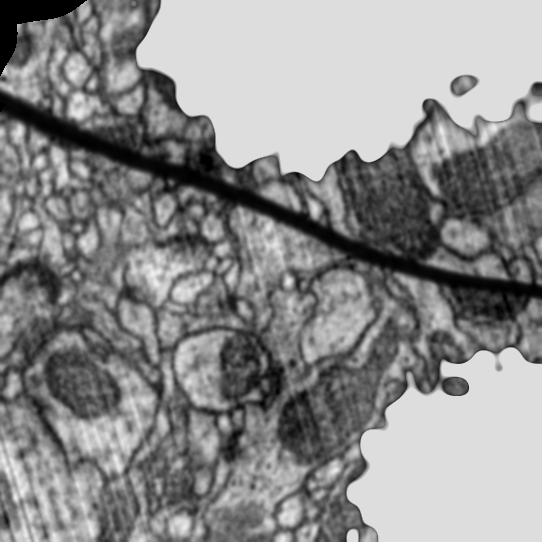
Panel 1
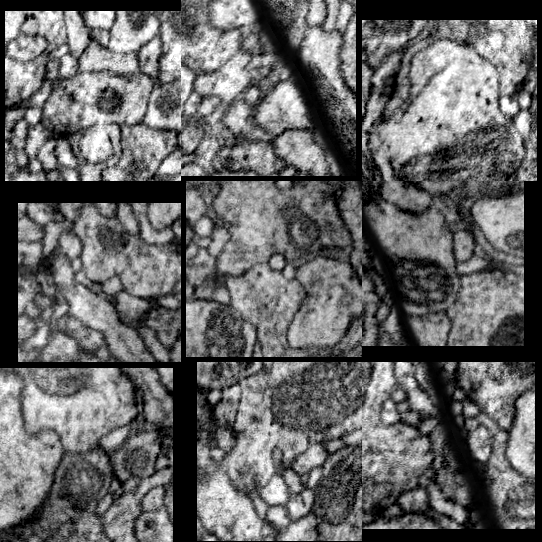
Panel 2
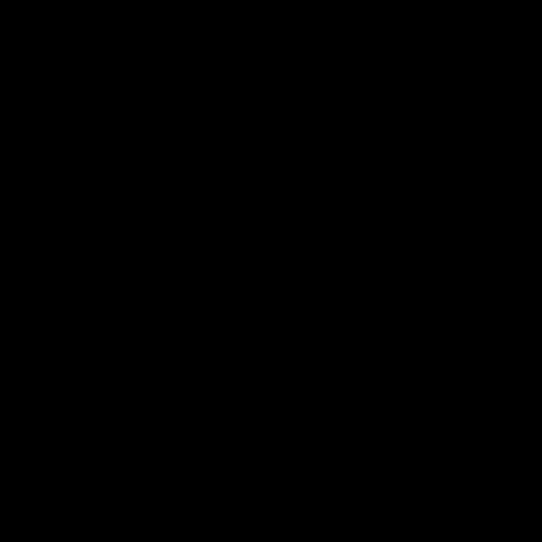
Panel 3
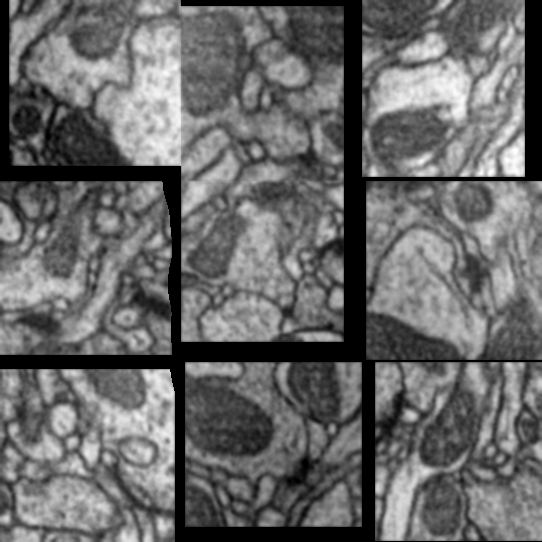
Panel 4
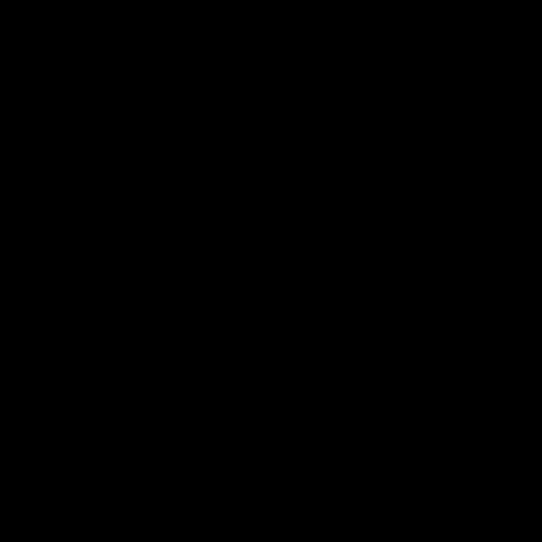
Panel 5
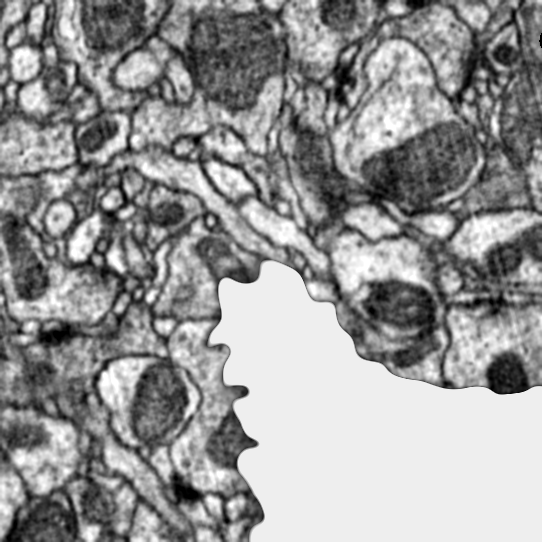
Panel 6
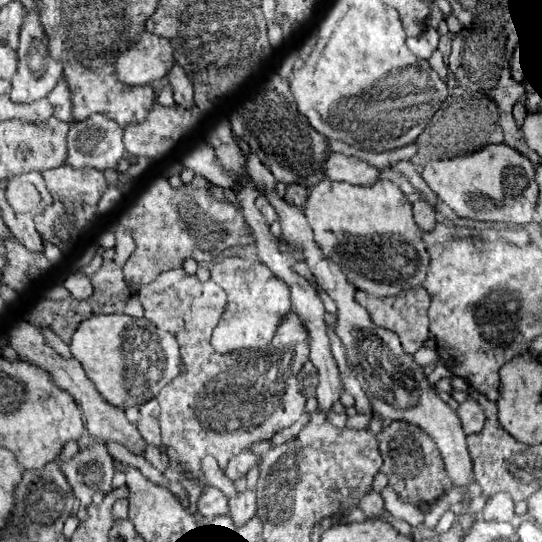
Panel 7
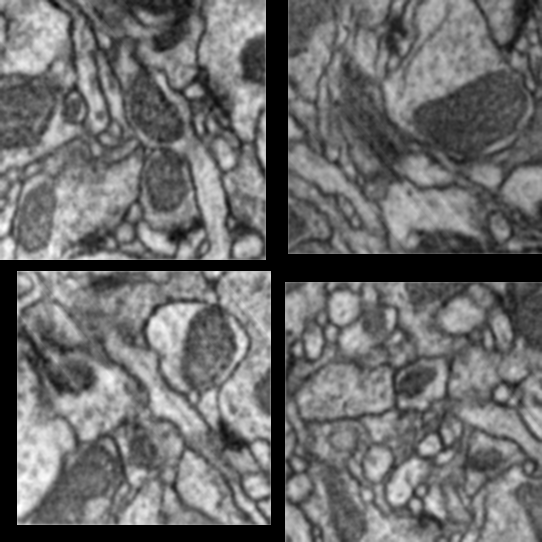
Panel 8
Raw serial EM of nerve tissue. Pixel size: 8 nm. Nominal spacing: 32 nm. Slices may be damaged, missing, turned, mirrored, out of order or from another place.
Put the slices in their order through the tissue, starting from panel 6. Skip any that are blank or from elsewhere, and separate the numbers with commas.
6, 8, 4, 7, 2, 1

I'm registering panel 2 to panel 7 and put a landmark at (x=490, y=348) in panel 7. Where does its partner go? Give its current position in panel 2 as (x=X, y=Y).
(x=510, y=378)

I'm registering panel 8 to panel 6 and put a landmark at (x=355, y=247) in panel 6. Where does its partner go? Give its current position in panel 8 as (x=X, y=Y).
(x=404, y=195)

